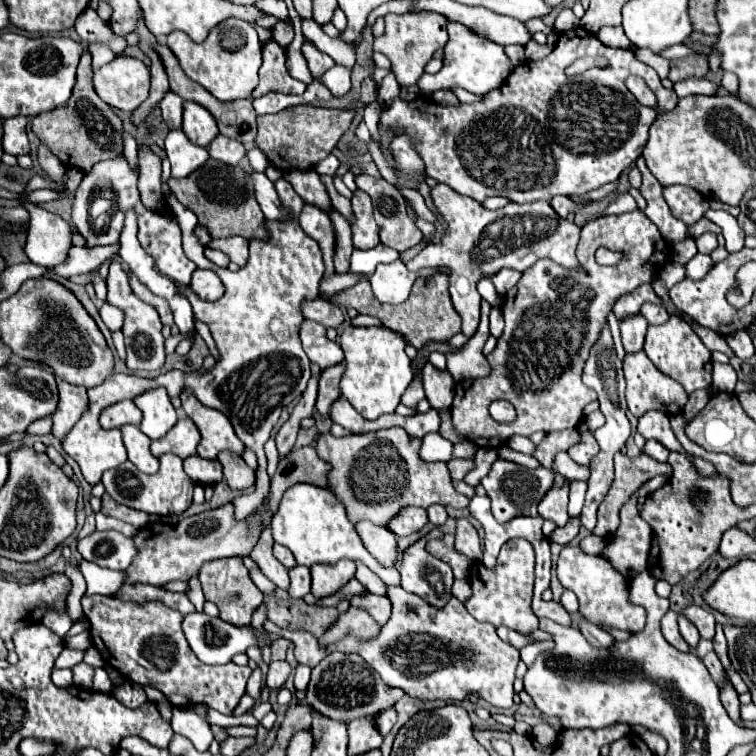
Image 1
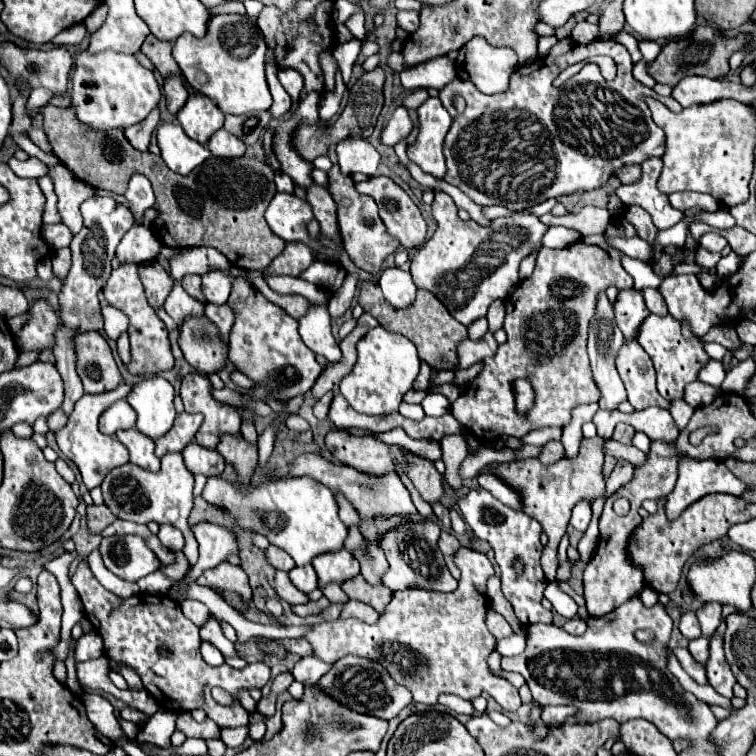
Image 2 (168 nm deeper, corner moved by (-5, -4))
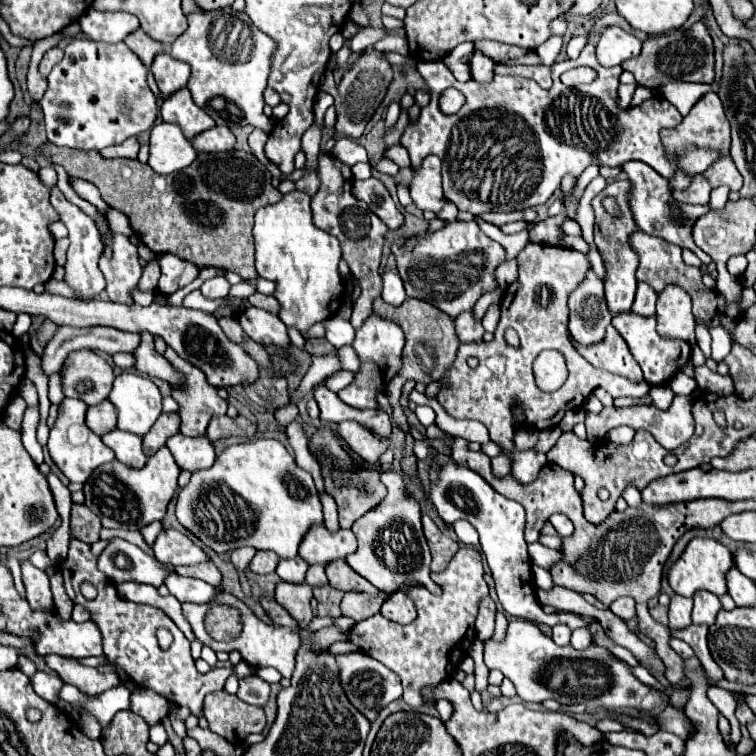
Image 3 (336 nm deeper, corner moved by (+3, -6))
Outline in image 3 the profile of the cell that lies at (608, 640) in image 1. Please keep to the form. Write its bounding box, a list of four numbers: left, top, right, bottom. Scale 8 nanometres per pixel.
[552,624,570,646]

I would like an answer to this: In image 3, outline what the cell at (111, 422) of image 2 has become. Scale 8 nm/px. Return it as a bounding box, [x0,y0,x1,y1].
[86,400,116,436]

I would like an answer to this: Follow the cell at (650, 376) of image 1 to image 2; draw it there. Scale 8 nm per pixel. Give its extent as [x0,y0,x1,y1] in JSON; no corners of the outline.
[616,342,670,410]

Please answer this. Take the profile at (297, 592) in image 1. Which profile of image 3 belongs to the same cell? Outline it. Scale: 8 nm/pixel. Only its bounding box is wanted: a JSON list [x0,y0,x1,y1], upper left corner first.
[276,556,308,582]

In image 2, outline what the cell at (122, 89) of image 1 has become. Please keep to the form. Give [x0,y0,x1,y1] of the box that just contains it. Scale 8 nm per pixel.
[72,50,160,128]

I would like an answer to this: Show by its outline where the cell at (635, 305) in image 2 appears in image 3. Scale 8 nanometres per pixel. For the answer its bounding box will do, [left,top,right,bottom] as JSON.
[592,180,638,314]

